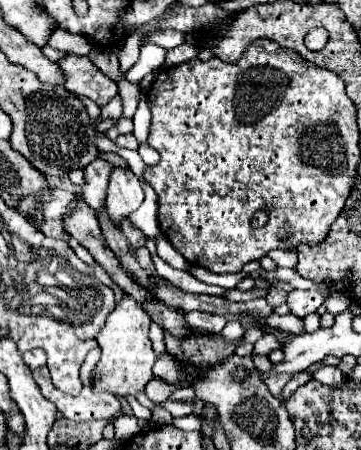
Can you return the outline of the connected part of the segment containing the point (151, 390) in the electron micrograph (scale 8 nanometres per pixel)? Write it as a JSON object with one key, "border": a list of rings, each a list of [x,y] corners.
{"border":[[[155,379],[151,385],[147,385],[145,393],[147,393],[147,397],[149,397],[151,401],[155,401],[155,403],[163,403],[163,401],[169,399],[169,395],[171,395],[175,389],[177,389],[177,385],[169,385],[167,381],[159,381],[159,379]]]}

